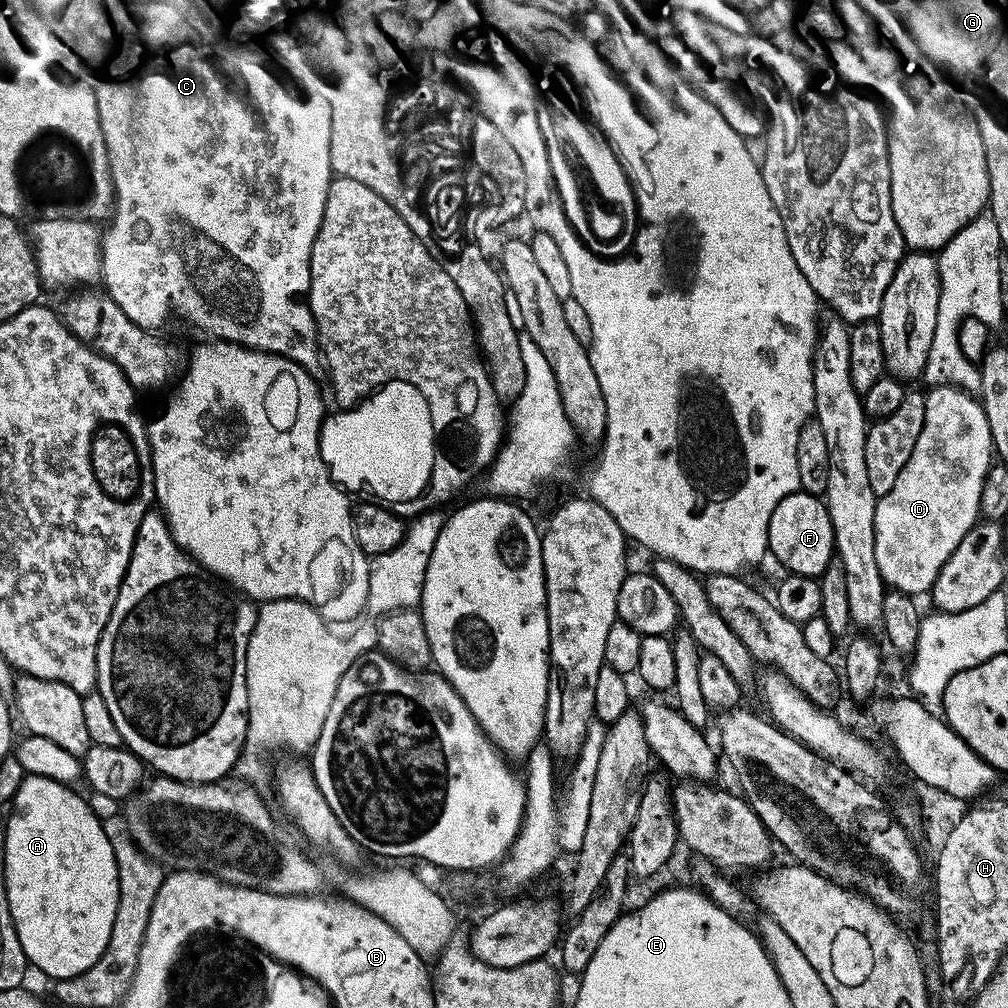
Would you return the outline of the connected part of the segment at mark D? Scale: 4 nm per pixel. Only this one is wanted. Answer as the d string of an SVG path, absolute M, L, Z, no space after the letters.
M936 386L931 389L924 397L924 421L922 422L922 434L918 434L918 442L914 442L914 450L902 466L898 478L894 478L894 486L884 496L879 497L876 501L876 513L874 514L874 558L878 562L878 570L883 578L885 585L889 589L895 590L900 594L917 594L916 592L927 593L931 589L933 582L938 578L942 566L954 554L958 542L971 528L981 519L980 499L982 498L983 482L988 476L988 469L994 463L993 437L994 433L987 424L987 416L984 413L983 405L962 388L951 386Z

